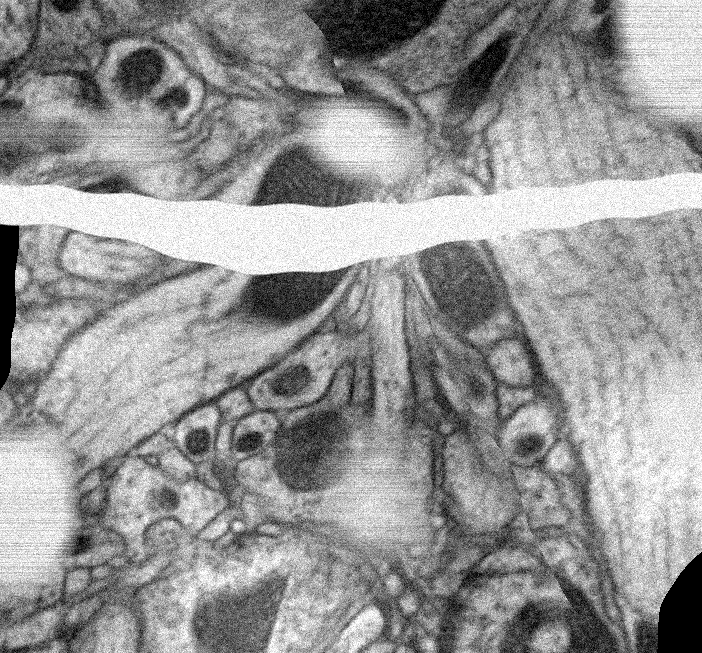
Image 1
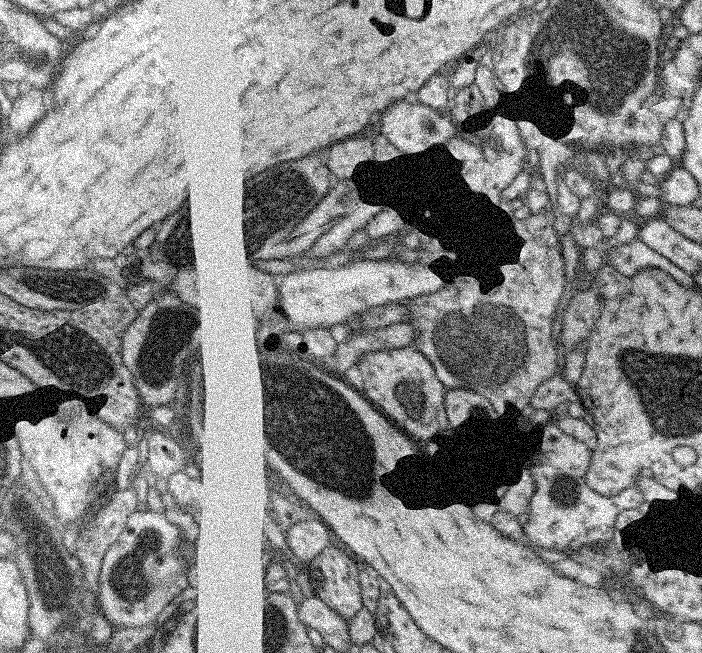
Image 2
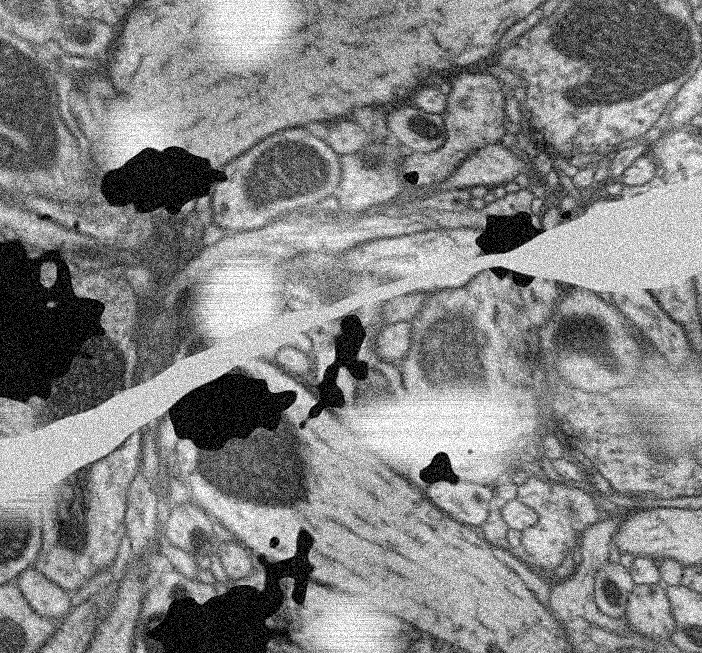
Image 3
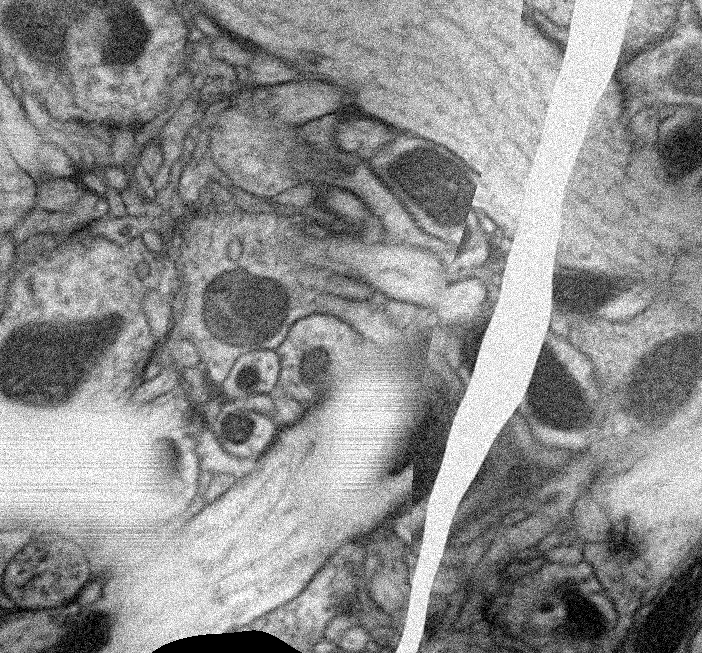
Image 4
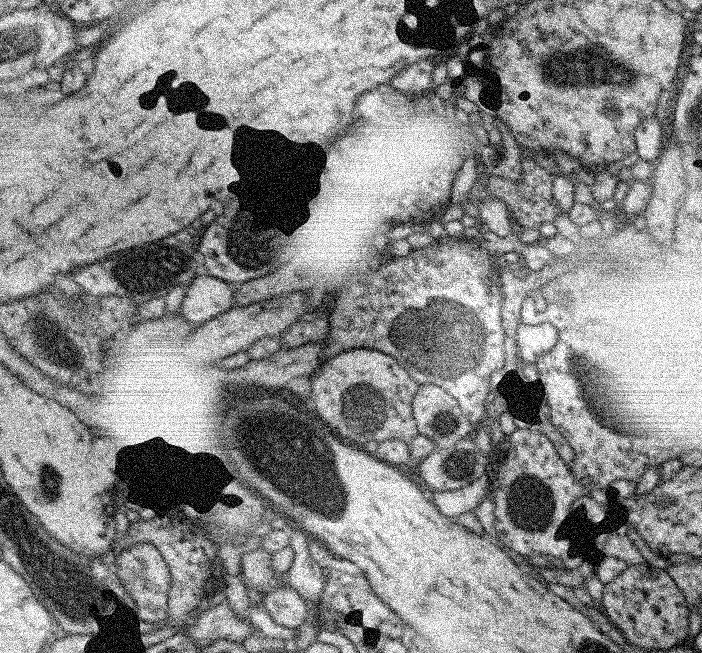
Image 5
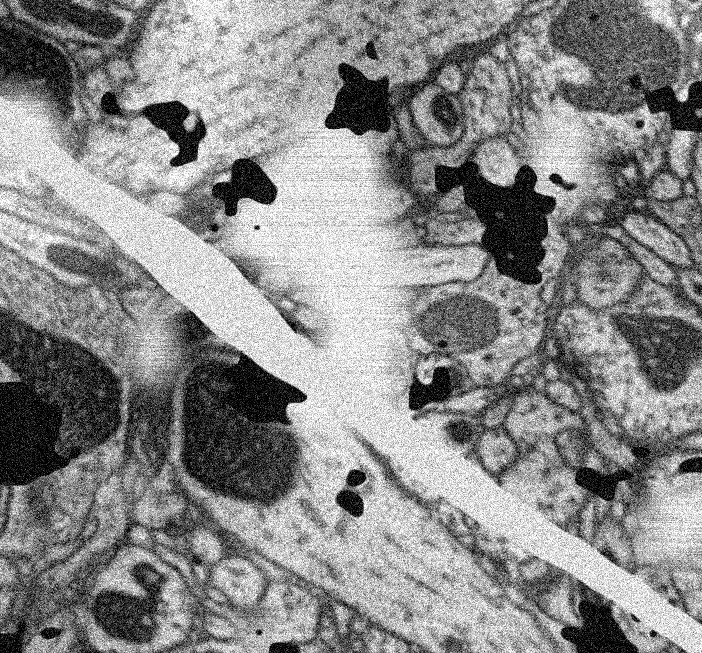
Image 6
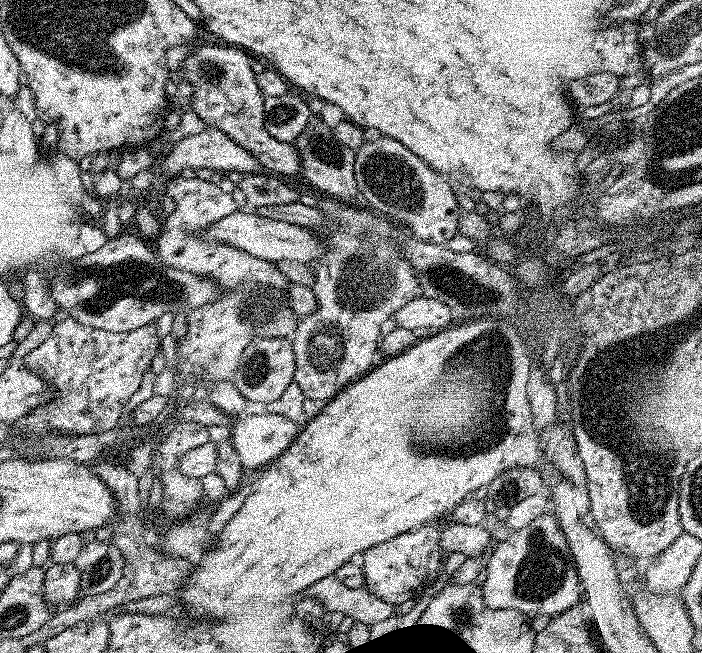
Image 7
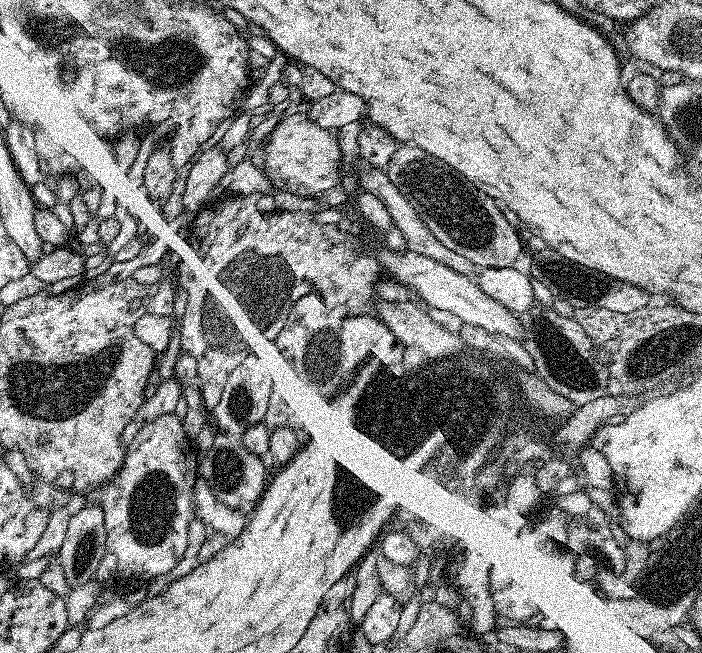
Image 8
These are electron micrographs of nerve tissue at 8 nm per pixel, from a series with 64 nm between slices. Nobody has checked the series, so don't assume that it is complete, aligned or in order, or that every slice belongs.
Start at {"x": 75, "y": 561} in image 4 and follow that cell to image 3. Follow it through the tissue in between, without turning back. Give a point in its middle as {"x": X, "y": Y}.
{"x": 649, "y": 611}

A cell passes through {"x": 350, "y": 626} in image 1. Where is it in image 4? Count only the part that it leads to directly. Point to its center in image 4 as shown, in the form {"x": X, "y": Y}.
{"x": 91, "y": 207}

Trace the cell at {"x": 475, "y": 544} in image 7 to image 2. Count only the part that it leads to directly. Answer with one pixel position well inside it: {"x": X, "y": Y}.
{"x": 304, "y": 541}

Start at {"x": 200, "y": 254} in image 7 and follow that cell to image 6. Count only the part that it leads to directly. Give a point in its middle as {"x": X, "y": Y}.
{"x": 488, "y": 322}

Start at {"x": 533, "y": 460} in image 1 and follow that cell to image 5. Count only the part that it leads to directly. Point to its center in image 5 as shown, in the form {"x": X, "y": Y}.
{"x": 386, "y": 108}

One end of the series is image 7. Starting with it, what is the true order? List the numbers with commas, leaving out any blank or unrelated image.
7, 3, 6, 1, 2, 4, 8, 5

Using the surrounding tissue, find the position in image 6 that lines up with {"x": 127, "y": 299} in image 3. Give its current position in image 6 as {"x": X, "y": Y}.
{"x": 117, "y": 315}

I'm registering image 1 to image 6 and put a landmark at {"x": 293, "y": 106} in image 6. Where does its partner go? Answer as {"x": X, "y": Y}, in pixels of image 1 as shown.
{"x": 543, "y": 275}

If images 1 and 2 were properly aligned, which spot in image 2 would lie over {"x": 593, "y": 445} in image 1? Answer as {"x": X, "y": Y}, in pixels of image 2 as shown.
{"x": 420, "y": 68}

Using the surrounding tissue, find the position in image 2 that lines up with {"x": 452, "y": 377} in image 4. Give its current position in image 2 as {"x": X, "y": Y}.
{"x": 197, "y": 357}

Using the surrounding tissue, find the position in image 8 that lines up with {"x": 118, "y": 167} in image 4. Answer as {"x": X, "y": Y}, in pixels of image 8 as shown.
{"x": 109, "y": 216}

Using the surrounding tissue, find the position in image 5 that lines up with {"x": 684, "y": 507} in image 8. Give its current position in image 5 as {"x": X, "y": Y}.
{"x": 47, "y": 520}

